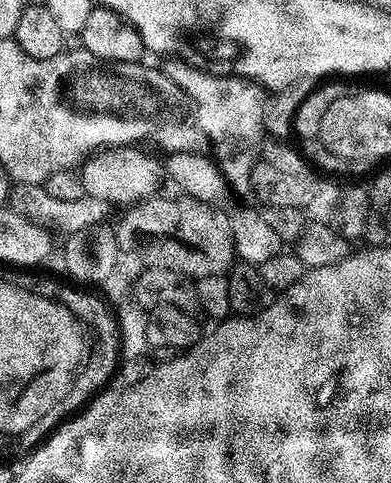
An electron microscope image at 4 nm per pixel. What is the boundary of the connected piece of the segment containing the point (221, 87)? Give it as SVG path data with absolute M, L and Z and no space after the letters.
M177 60L169 70L169 78L193 101L191 122L207 136L212 157L221 170L228 189L237 194L250 193L251 168L259 160L261 138L266 137L263 128L263 94L254 83L240 78L219 78L186 66Z

